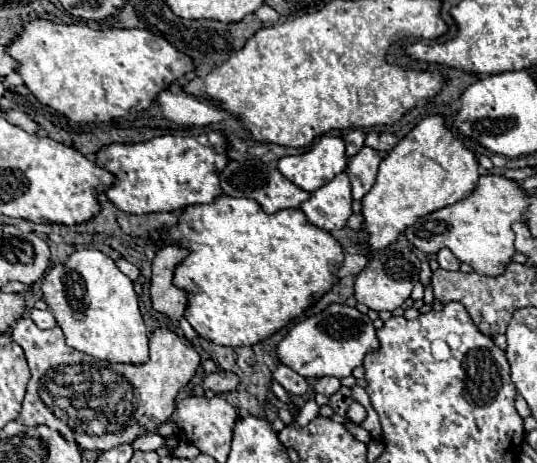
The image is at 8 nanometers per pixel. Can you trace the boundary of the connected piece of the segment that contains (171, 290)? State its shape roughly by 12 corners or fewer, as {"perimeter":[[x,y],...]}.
{"perimeter":[[179,243],[163,245],[153,259],[155,311],[179,319],[189,295],[173,283],[189,255]]}

